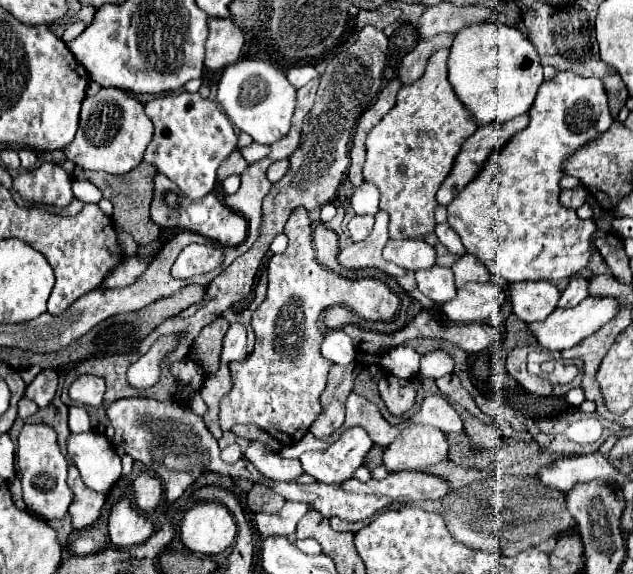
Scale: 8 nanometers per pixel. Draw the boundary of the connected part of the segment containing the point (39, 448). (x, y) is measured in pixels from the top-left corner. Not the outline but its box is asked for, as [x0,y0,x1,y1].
[18,425,74,519]

